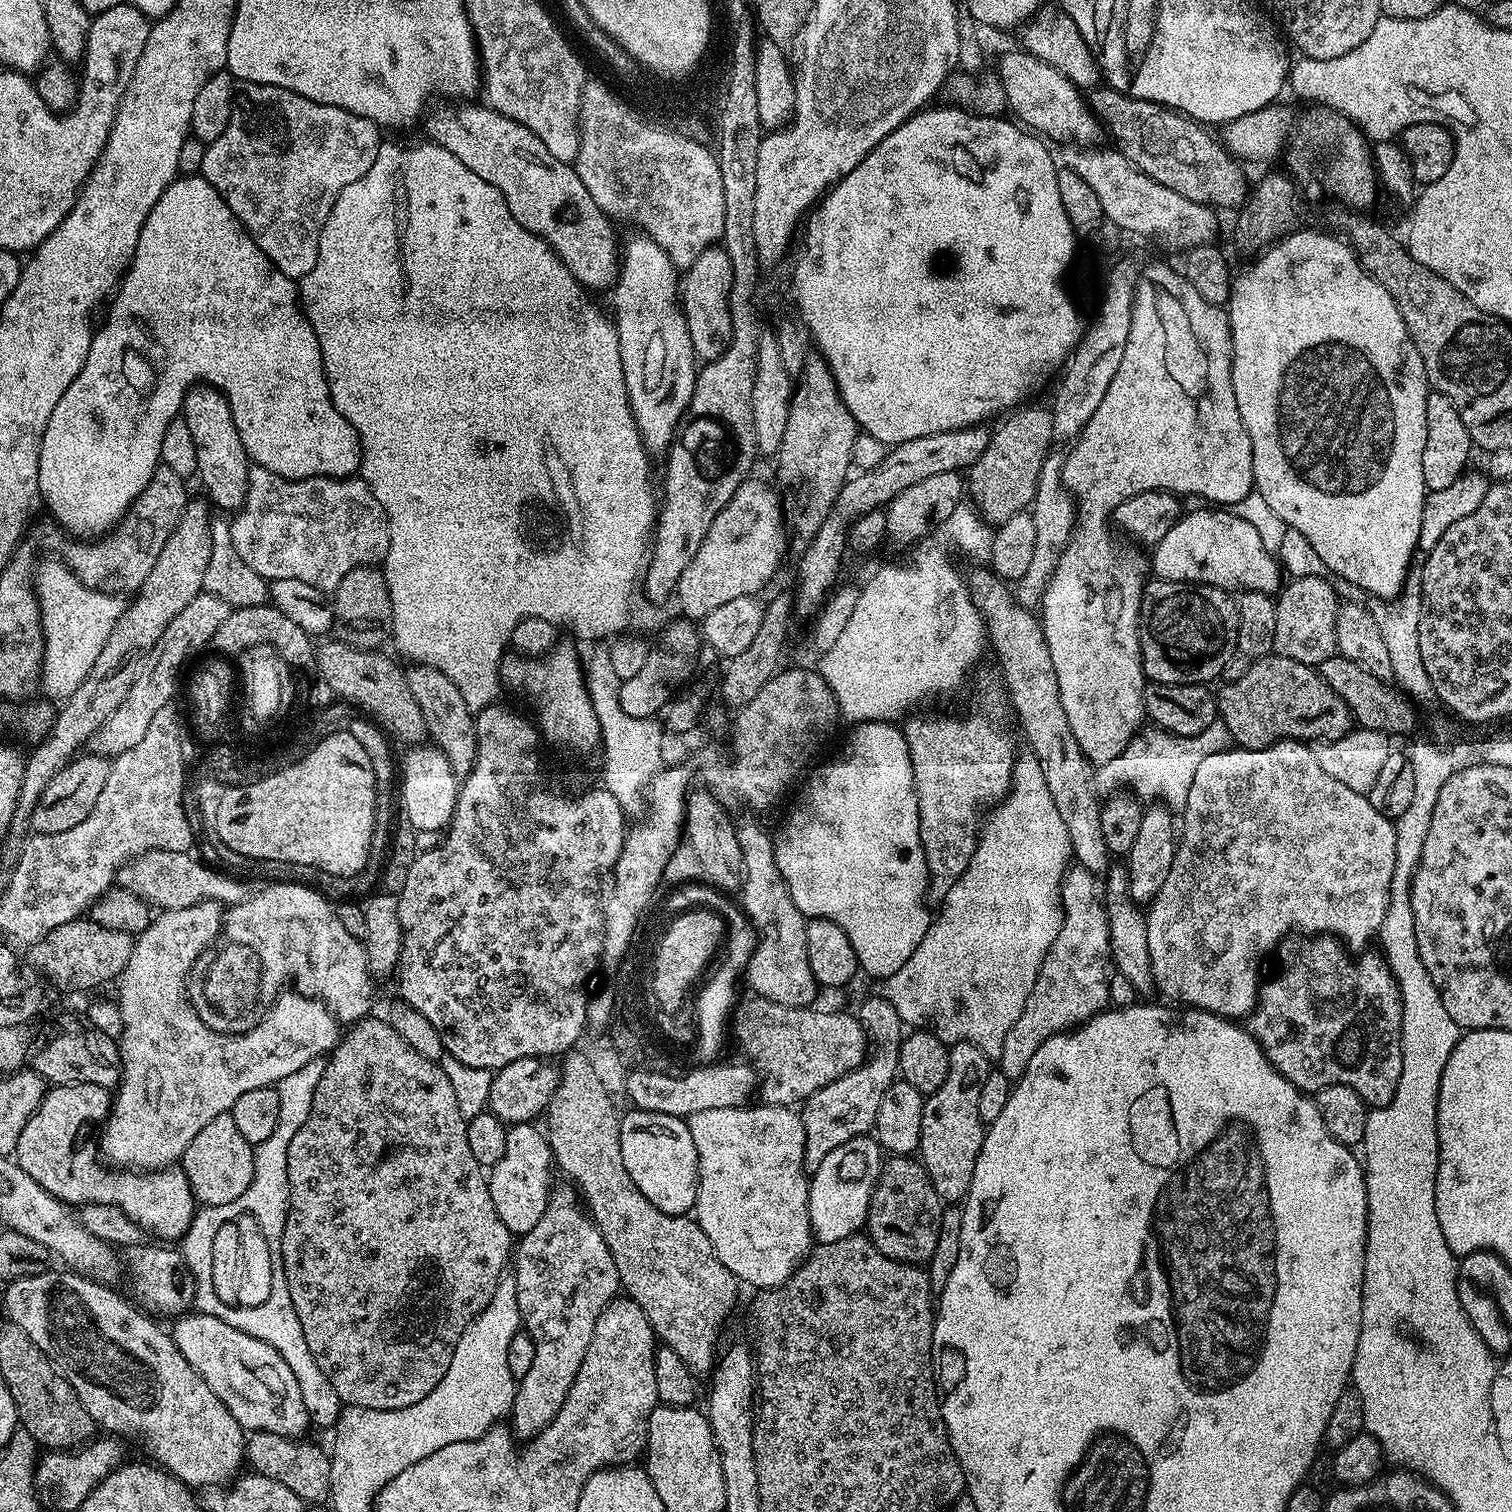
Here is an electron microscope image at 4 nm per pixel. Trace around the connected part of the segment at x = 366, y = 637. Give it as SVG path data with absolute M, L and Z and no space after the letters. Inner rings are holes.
M365 566L350 570L350 574L338 582L331 605L335 612L335 623L338 630L340 628L339 639L345 644L376 650L383 645L380 643L384 639L389 639L392 630L392 603L386 578L379 567Z

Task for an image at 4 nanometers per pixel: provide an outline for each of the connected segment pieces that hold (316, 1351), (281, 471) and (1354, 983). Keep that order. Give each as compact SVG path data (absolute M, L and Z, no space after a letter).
M365 1018L357 1020L351 1025L352 1030L343 1035L340 1043L332 1050L327 1057L322 1074L322 1082L318 1082L318 1090L314 1092L314 1102L310 1106L310 1118L302 1122L302 1130L294 1134L293 1141L290 1142L290 1150L286 1158L286 1174L288 1175L288 1217L284 1223L284 1230L280 1234L280 1257L284 1263L284 1273L286 1274L286 1286L290 1290L290 1302L294 1306L294 1314L298 1314L298 1322L302 1322L302 1338L306 1338L306 1346L310 1346L310 1354L314 1354L314 1362L318 1362L318 1370L326 1374L330 1386L338 1390L338 1398L344 1406L362 1406L370 1410L398 1410L406 1406L414 1406L414 1402L422 1402L426 1394L430 1394L446 1378L446 1370L450 1370L450 1358L454 1358L454 1350L458 1346L458 1338L486 1310L490 1298L494 1298L494 1290L498 1290L501 1280L505 1279L506 1272L504 1267L509 1267L510 1257L514 1252L514 1237L511 1232L502 1226L502 1218L498 1218L498 1210L494 1210L494 1198L490 1198L490 1186L485 1169L481 1168L478 1158L470 1151L470 1142L466 1138L468 1121L458 1110L458 1098L454 1098L454 1086L450 1086L450 1078L440 1068L437 1061L430 1058L422 1058L414 1046L410 1046L404 1039L396 1033L391 1026L386 1026L386 1022L375 1018Z
M199 174L195 176L181 175L173 180L170 186L154 202L142 230L138 234L136 249L132 255L132 263L124 273L114 295L112 305L108 308L108 317L101 328L97 327L92 334L90 350L86 354L86 362L82 370L78 370L78 378L66 386L66 394L58 398L58 406L54 406L54 414L50 414L50 422L46 422L46 430L40 443L38 458L39 499L44 500L53 521L69 537L96 538L106 532L111 532L119 524L120 519L128 513L128 507L135 502L138 494L146 490L152 477L154 465L160 459L162 450L162 434L164 427L181 415L184 406L184 396L194 382L203 382L213 388L219 388L228 400L230 414L234 418L234 426L238 430L238 438L242 438L242 446L246 450L249 461L255 467L265 468L287 480L305 480L315 476L335 476L337 478L352 478L360 471L360 439L350 426L350 422L342 416L331 400L327 386L326 374L323 370L322 350L319 349L318 338L308 323L298 299L297 281L291 280L282 270L278 270L262 254L262 250L254 242L254 238L238 222L238 218L226 206L222 194L206 182Z
M1316 934L1308 938L1288 938L1279 949L1280 973L1272 981L1261 983L1258 1003L1249 1015L1246 1026L1256 1041L1262 1046L1266 1058L1279 1072L1296 1088L1305 1094L1316 1094L1321 1088L1341 1084L1352 1087L1364 1102L1372 1108L1384 1108L1394 1098L1394 1090L1398 1090L1398 1078L1402 1078L1402 1046L1400 1031L1402 1030L1402 1002L1400 1001L1400 985L1396 983L1394 974L1388 968L1388 962L1379 951L1364 950L1359 953L1357 960L1351 960L1349 949L1337 937L1327 934Z

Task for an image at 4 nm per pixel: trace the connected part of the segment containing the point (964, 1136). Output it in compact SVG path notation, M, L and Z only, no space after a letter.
M965 1040L949 1047L948 1061L950 1070L946 1074L946 1082L942 1082L942 1086L938 1086L938 1090L930 1093L924 1101L918 1160L923 1164L941 1201L960 1202L970 1190L974 1166L984 1141L986 1125L978 1114L978 1097L982 1082L986 1082L988 1077L990 1061L986 1054L982 1054L982 1050L978 1050L978 1046Z

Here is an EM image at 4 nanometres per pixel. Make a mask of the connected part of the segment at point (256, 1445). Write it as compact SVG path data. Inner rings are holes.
M253 1432L247 1437L244 1445L246 1464L253 1473L282 1482L289 1490L294 1490L298 1498L308 1506L319 1500L327 1501L330 1490L331 1455L324 1452L316 1444L307 1444L307 1439L270 1434L269 1432Z

